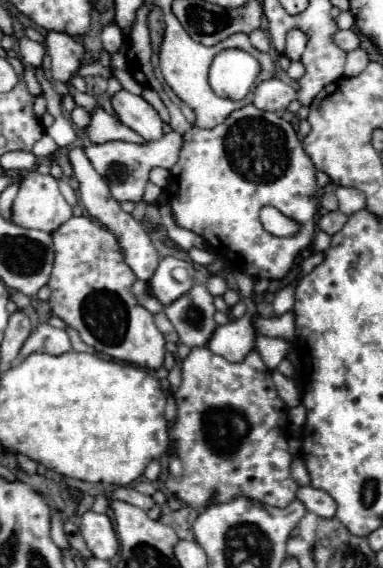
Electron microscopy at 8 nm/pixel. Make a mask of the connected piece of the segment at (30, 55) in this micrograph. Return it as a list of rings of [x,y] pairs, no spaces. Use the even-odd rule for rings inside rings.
[[[23,36],[19,40],[19,54],[21,54],[21,62],[25,66],[41,66],[41,60],[45,56],[45,48],[39,42],[29,40],[27,36]]]

